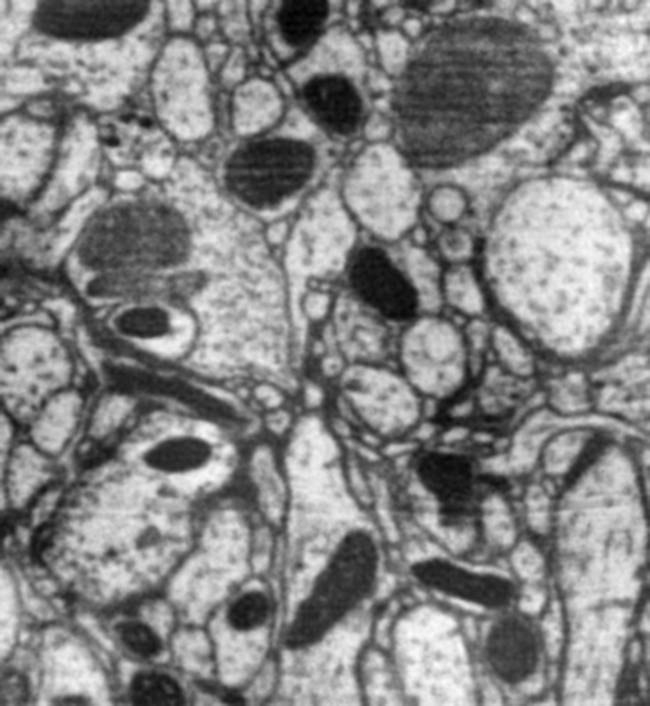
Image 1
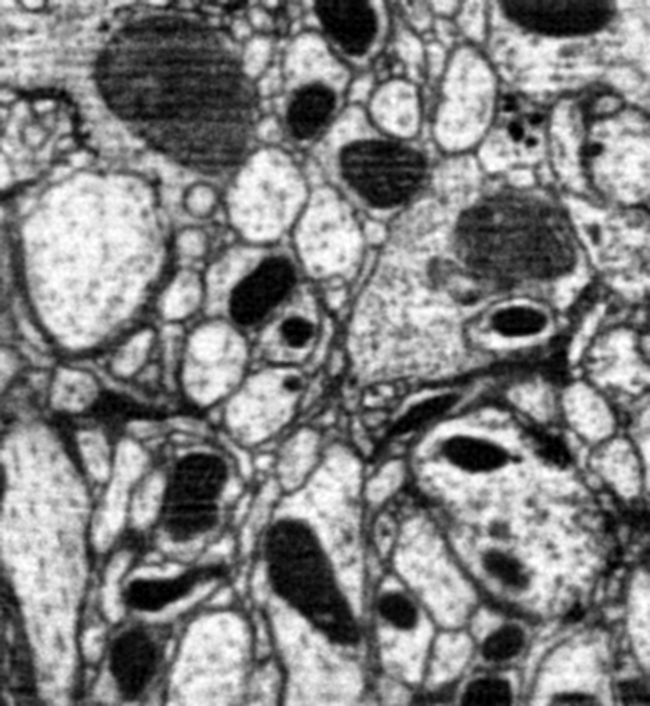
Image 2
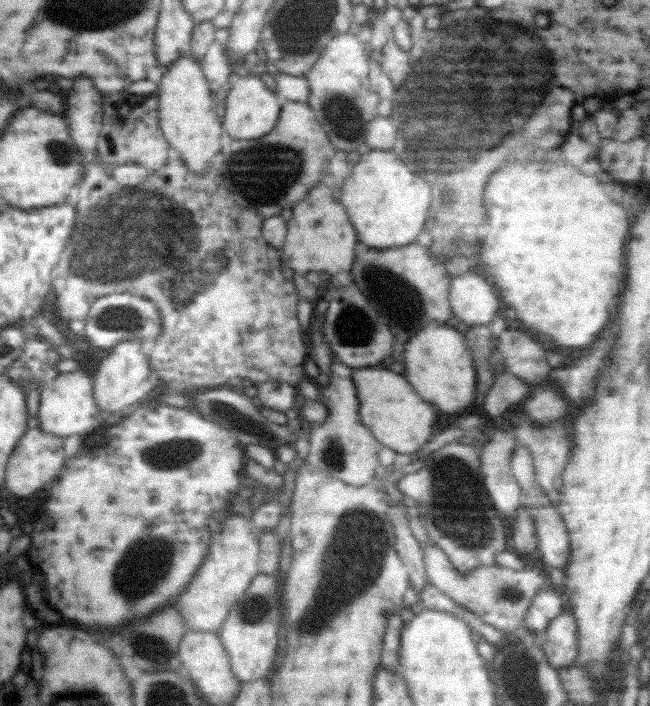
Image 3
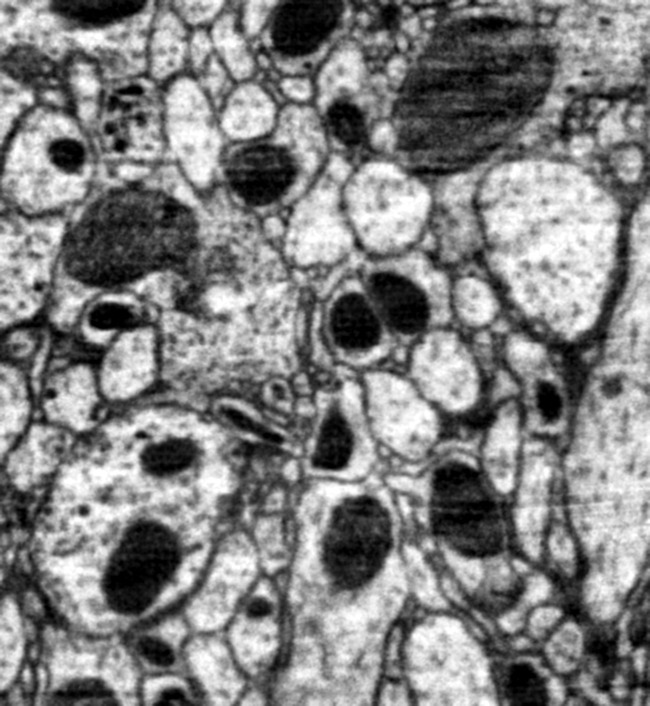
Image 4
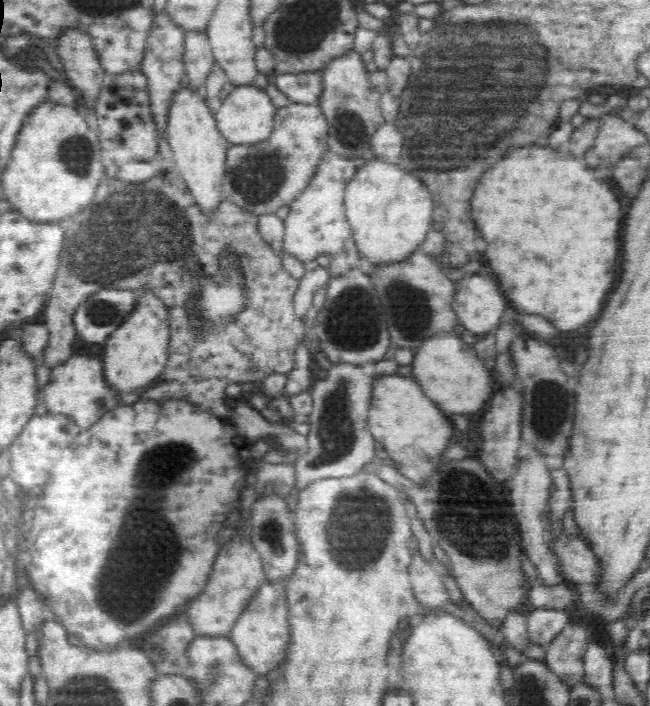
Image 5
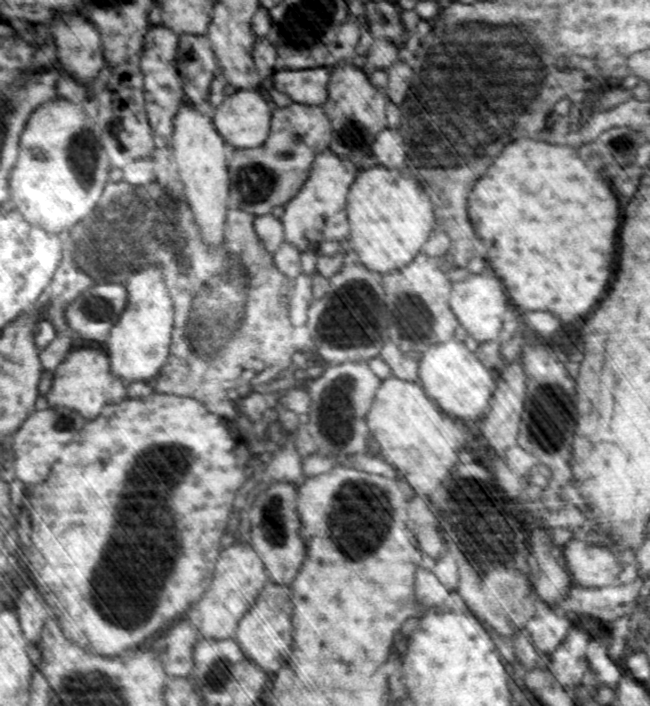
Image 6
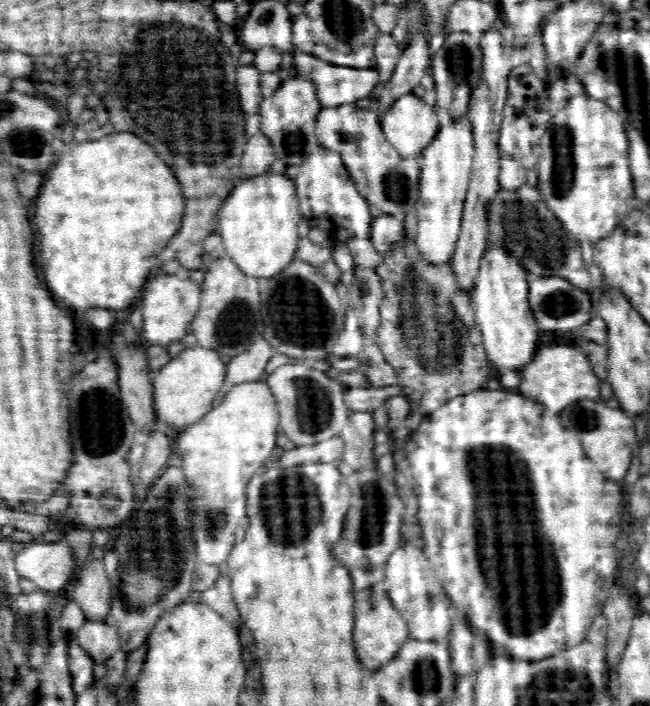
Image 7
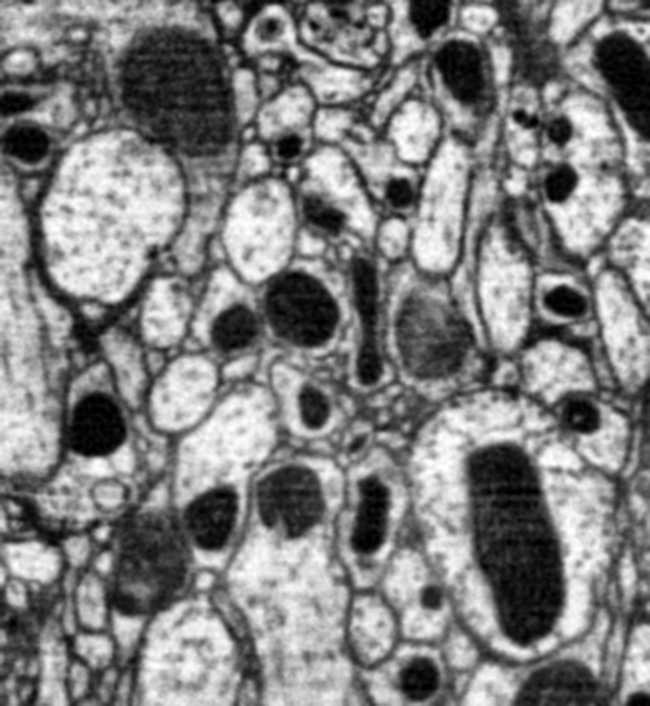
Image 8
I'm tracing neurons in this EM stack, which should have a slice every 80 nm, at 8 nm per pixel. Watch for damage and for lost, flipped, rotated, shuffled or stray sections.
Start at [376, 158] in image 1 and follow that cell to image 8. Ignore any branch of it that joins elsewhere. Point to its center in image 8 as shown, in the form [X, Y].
[259, 232]

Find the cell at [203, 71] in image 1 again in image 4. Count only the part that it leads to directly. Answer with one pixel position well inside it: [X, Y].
[193, 137]

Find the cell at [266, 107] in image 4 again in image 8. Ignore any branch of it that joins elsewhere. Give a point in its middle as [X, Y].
[414, 128]

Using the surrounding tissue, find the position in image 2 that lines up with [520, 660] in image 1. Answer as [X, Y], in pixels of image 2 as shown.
[129, 660]

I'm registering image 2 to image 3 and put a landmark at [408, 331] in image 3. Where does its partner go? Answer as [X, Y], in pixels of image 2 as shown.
[241, 331]

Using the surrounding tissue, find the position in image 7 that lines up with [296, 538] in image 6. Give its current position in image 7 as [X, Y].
[353, 538]

